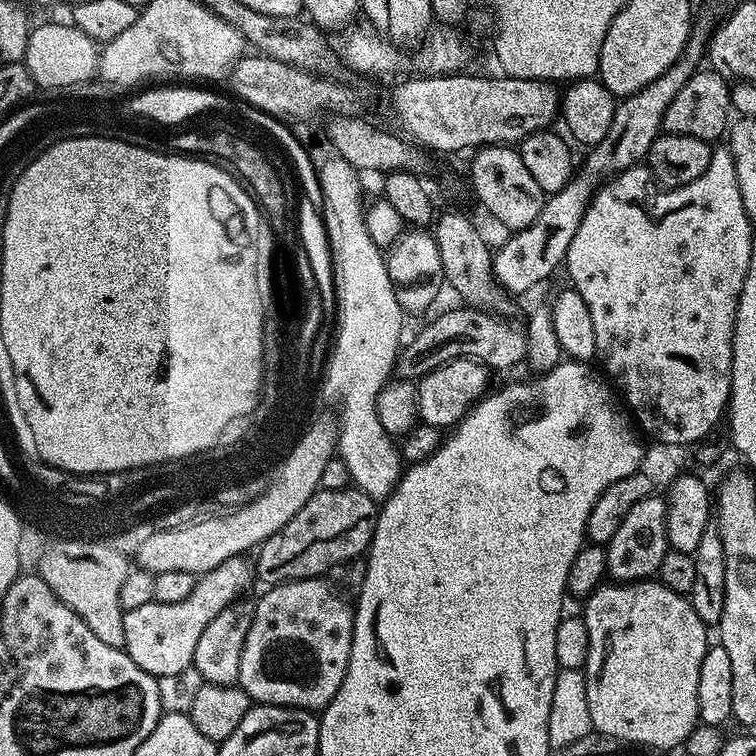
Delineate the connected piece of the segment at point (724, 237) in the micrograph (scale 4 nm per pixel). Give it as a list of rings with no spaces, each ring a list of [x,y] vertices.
[[[728,146],[719,147],[713,147],[710,166],[706,166],[702,175],[694,178],[694,182],[677,188],[665,188],[657,184],[647,166],[627,168],[625,172],[620,172],[607,182],[601,183],[584,211],[582,226],[578,226],[578,234],[574,234],[574,242],[570,242],[566,261],[568,276],[572,279],[569,280],[571,287],[576,288],[578,294],[582,294],[582,299],[590,310],[590,318],[594,321],[594,342],[599,363],[604,363],[605,370],[616,379],[615,387],[619,389],[622,396],[624,391],[623,399],[626,404],[628,399],[627,407],[635,423],[641,429],[644,427],[652,435],[650,437],[653,441],[662,443],[692,446],[710,437],[708,435],[711,434],[712,427],[719,420],[721,423],[732,395],[732,335],[736,325],[736,307],[742,294],[746,270],[750,266],[750,254],[754,251],[754,244],[752,244],[754,224],[748,219],[747,212],[743,208],[732,152]]]

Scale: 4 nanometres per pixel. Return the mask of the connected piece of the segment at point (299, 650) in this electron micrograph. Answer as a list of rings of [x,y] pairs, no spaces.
[[[320,578],[310,580],[290,580],[286,584],[277,584],[269,587],[268,592],[259,601],[254,604],[252,613],[252,625],[244,639],[242,646],[242,662],[240,663],[239,687],[244,689],[244,693],[248,695],[256,704],[283,704],[285,708],[306,708],[309,710],[322,710],[332,701],[334,694],[338,694],[338,686],[342,686],[342,682],[346,678],[346,670],[348,669],[348,659],[350,658],[350,646],[352,645],[352,631],[354,630],[354,622],[352,621],[354,612],[348,604],[340,596],[335,596],[330,589],[324,585],[325,581]]]

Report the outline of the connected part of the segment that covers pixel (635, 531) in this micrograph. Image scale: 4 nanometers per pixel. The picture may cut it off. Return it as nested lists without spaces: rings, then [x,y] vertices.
[[[653,494],[634,502],[630,514],[622,518],[622,526],[610,538],[606,546],[608,554],[608,576],[616,582],[635,582],[655,577],[660,571],[660,563],[670,551],[666,534],[666,514],[668,506],[663,495]]]

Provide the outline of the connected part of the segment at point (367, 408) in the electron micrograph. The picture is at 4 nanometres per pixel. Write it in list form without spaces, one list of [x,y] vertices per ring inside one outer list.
[[[331,158],[323,165],[319,165],[319,187],[332,188],[328,198],[322,204],[322,215],[325,229],[328,232],[329,246],[332,249],[333,282],[336,291],[336,341],[331,341],[330,351],[327,353],[326,363],[323,365],[322,375],[328,380],[327,394],[340,403],[342,424],[350,424],[350,440],[348,446],[340,444],[339,459],[344,461],[348,471],[349,481],[359,491],[368,495],[371,500],[383,502],[396,489],[396,483],[402,475],[402,457],[394,447],[393,437],[382,430],[382,422],[376,413],[376,396],[384,389],[394,369],[398,364],[398,353],[401,351],[400,331],[404,328],[406,313],[401,308],[396,293],[389,281],[386,271],[386,256],[380,247],[370,238],[359,211],[352,212],[352,204],[360,200],[361,173],[350,166],[350,162],[339,158]]]

